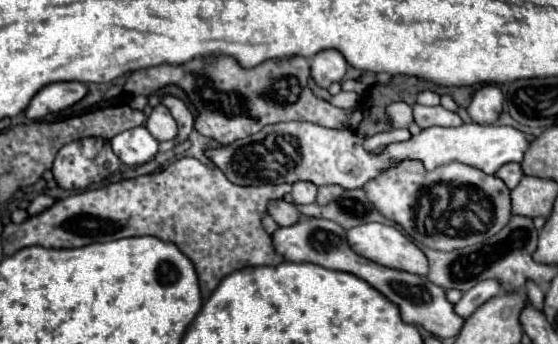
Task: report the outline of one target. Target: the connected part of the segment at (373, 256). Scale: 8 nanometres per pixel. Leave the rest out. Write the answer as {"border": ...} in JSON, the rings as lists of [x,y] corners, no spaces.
{"border":[[[377,222],[361,224],[361,226],[355,226],[355,228],[347,230],[347,242],[349,242],[349,246],[353,246],[353,250],[357,254],[361,254],[363,258],[369,258],[369,260],[373,260],[381,266],[389,266],[389,268],[395,268],[395,270],[405,270],[405,272],[411,272],[411,274],[417,274],[417,276],[427,274],[429,266],[427,266],[425,254],[411,240],[407,240],[395,226],[377,224]]]}

